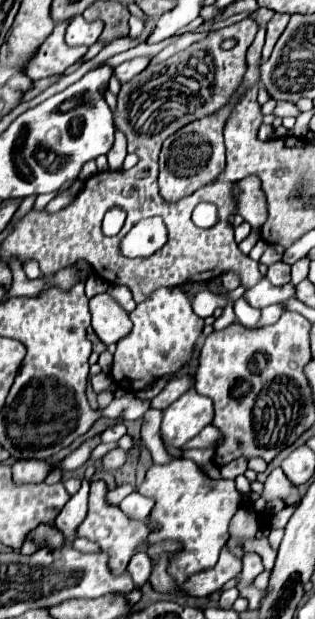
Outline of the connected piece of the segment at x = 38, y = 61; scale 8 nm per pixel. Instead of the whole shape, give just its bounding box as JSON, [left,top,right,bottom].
[23,19,87,81]

